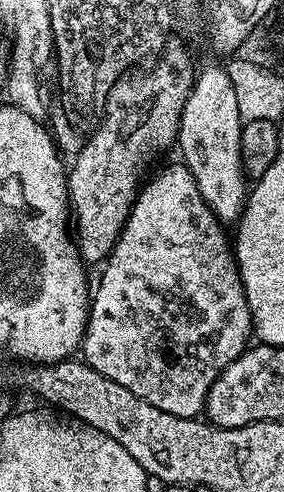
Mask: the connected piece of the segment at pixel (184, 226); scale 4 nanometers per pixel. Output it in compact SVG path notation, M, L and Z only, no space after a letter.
M185 164L177 165L164 167L139 189L118 243L104 263L106 271L98 282L98 291L93 291L80 354L96 372L124 384L128 392L148 400L160 412L198 418L220 372L248 349L254 321L231 239L226 239L223 223L200 196L192 172Z

